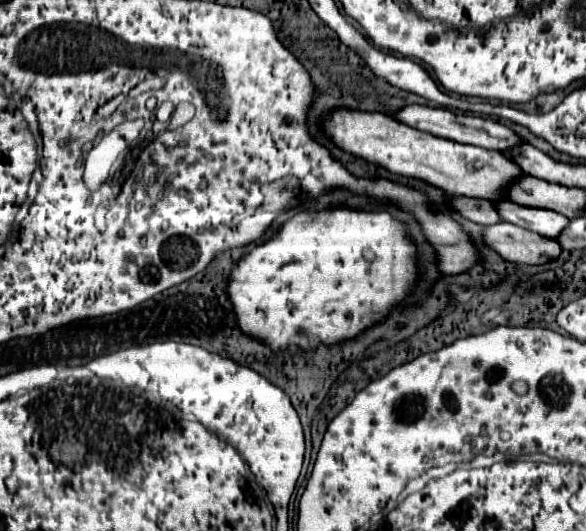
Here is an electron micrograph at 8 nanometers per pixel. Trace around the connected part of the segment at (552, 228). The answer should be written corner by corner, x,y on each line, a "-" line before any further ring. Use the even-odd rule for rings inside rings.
496,202
498,214
516,226
522,226
526,230
534,230
536,234
542,234
546,238
556,238
564,228
568,218
552,212
552,210
542,210
542,208
526,208
516,202

